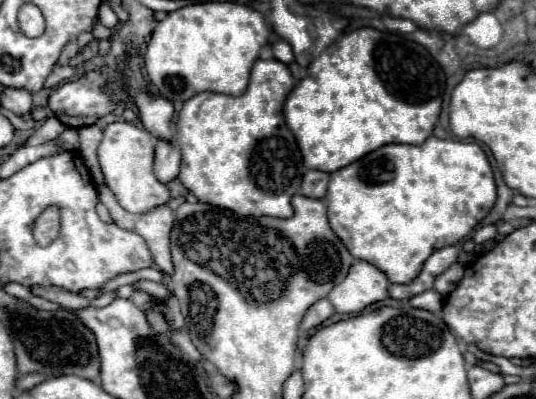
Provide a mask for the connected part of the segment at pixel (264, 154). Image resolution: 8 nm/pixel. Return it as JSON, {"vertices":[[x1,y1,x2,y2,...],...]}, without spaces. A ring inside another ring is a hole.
{"vertices":[[257,59,251,71,251,81,241,97,221,93,199,93,185,101,177,121,177,145,181,149,179,181,201,201,213,207,229,209,243,217,293,217,291,199,301,189,305,173,303,157,293,133,283,121,283,105,295,81,287,65,277,59]]}

